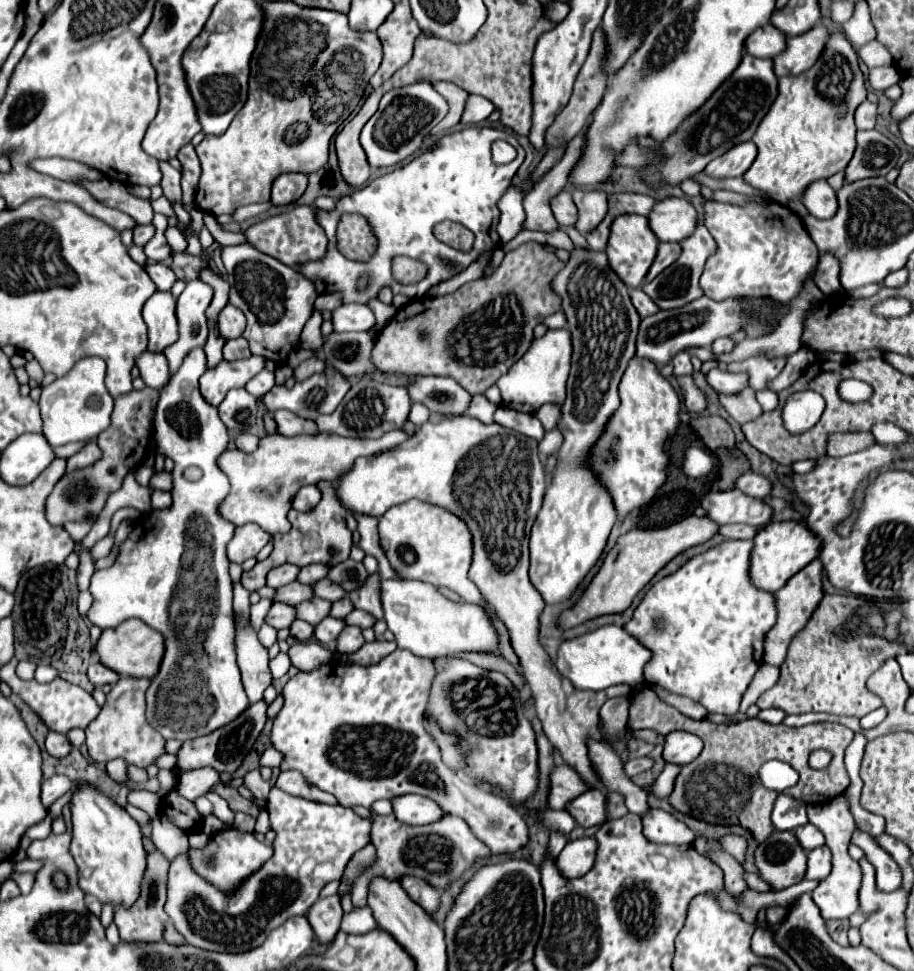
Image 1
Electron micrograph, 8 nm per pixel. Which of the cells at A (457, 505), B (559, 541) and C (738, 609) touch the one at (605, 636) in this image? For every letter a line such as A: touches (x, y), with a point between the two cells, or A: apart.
A: touches (588, 689)
B: apart
C: touches (644, 646)

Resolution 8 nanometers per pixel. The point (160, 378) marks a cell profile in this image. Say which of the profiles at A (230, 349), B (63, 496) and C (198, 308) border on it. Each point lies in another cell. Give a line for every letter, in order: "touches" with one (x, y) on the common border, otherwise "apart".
A: apart
B: touches (153, 388)
C: touches (167, 363)

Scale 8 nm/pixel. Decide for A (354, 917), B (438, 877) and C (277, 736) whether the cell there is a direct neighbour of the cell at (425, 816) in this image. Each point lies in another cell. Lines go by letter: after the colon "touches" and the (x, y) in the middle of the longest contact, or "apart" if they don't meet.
A: apart
B: touches (427, 823)
C: touches (424, 796)

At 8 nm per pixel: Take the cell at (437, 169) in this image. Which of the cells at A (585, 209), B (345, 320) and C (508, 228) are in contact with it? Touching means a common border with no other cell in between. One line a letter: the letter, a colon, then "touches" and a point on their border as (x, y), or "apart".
A: apart
B: touches (355, 303)
C: touches (499, 214)

